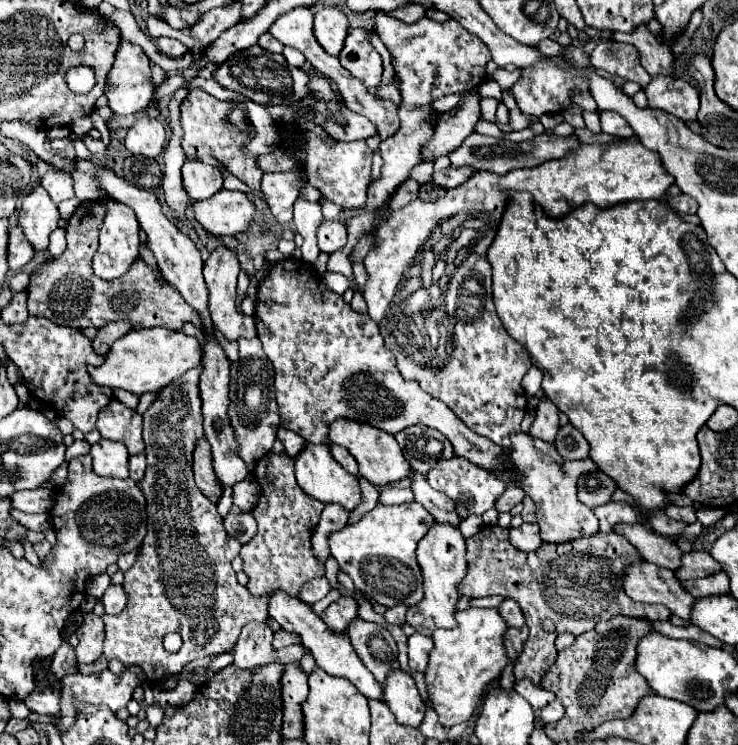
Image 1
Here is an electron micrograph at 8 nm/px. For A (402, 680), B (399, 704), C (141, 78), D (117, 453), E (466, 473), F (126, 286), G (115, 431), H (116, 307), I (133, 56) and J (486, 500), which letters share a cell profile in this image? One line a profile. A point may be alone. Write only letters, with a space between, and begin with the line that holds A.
A B
C I
D
E J
F H
G

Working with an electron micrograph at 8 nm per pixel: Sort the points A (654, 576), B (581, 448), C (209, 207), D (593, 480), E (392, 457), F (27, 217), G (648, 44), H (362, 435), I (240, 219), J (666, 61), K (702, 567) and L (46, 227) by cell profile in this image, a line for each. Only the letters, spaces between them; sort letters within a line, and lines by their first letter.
A
B
C I
D
E H
F L
G J
K

